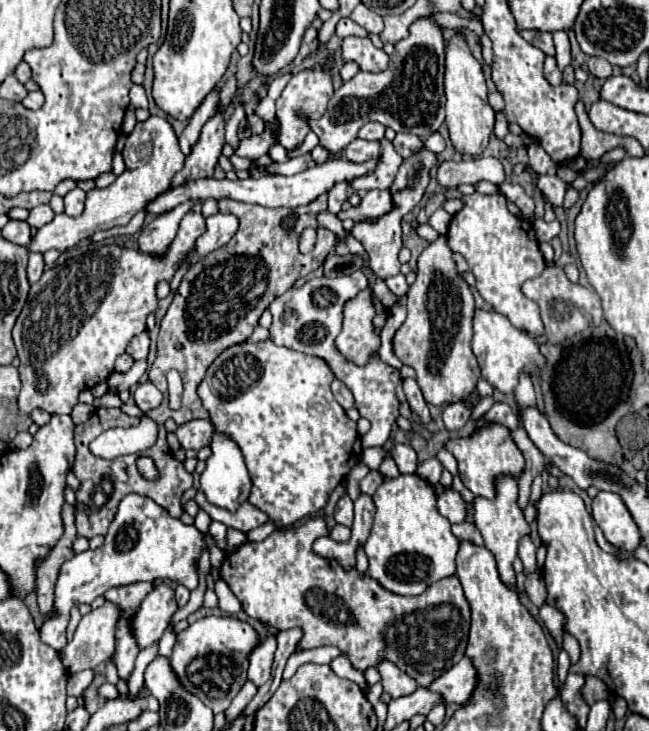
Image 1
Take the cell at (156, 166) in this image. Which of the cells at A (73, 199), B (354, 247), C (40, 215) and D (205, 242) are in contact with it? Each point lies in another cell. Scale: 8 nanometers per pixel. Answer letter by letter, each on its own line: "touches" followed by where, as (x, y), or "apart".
A: touches (81, 212)
B: apart
C: touches (45, 224)
D: apart

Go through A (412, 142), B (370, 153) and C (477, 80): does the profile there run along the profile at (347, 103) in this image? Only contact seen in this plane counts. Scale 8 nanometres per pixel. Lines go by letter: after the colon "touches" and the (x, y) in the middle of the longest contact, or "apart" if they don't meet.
A: touches (411, 133)
B: touches (349, 143)
C: touches (443, 84)

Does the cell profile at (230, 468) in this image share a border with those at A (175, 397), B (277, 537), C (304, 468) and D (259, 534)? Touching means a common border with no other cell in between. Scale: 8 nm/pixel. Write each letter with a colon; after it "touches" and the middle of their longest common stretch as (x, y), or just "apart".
A: apart
B: apart
C: touches (243, 459)
D: apart

